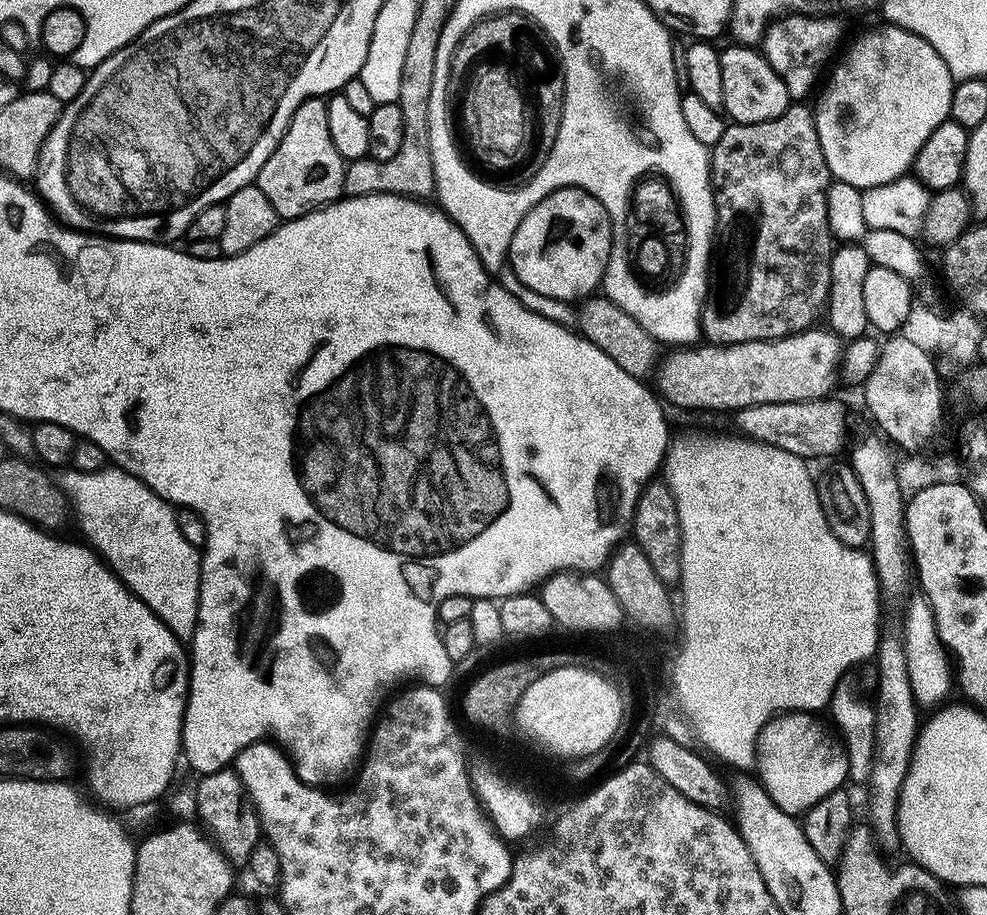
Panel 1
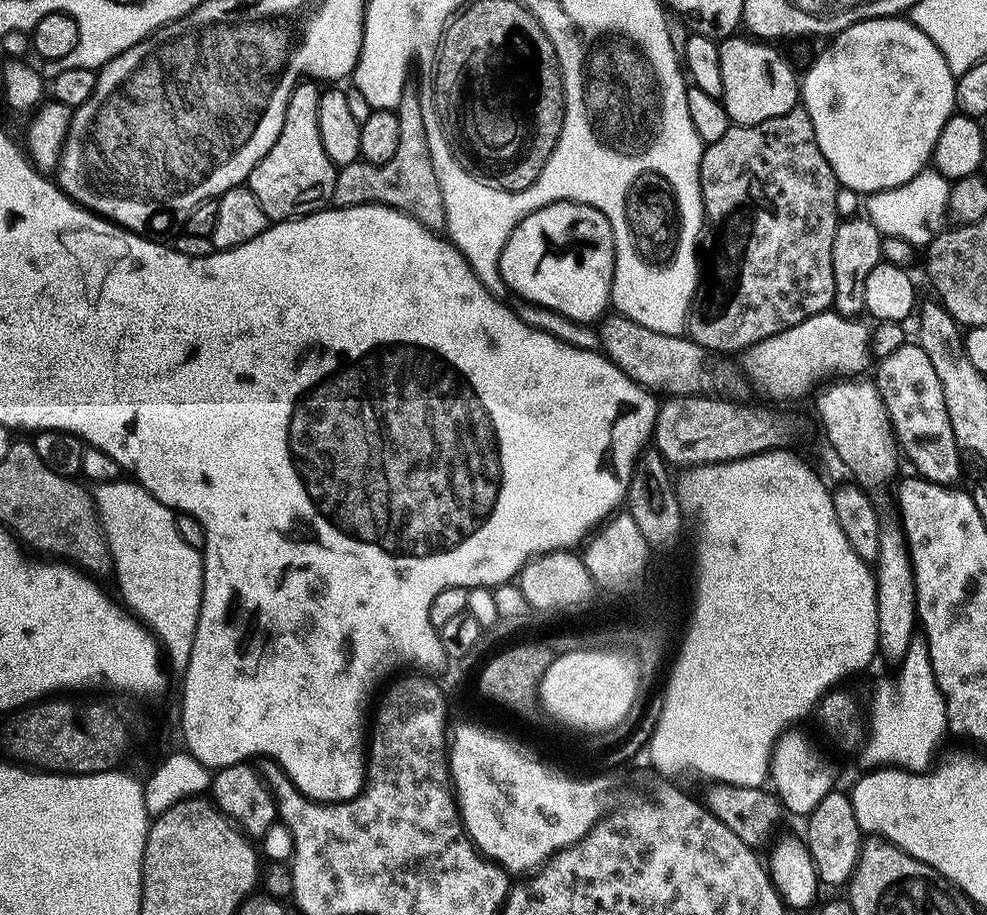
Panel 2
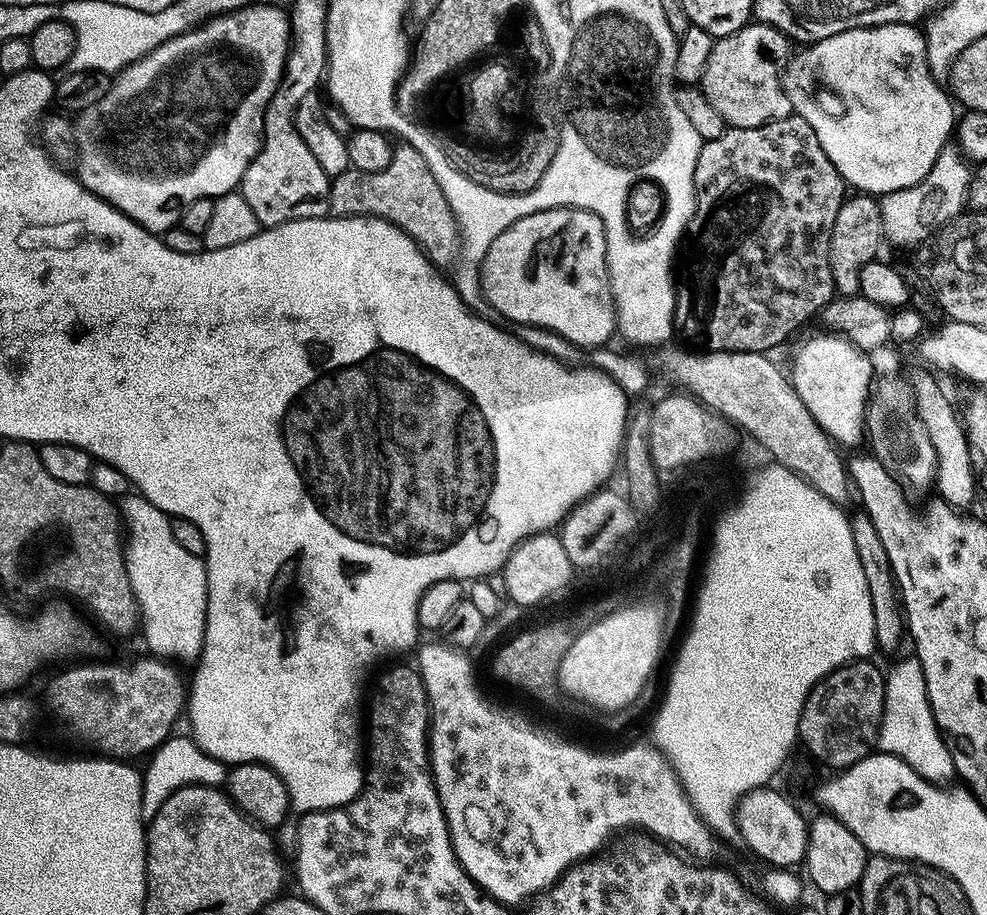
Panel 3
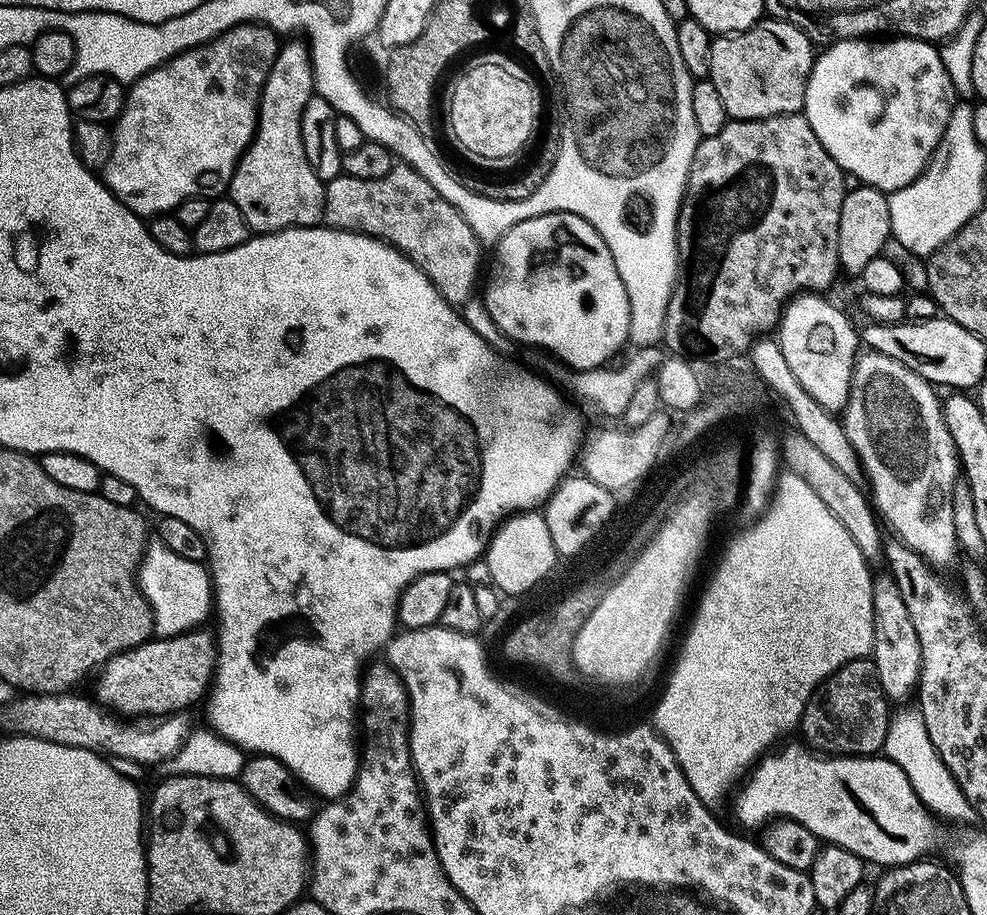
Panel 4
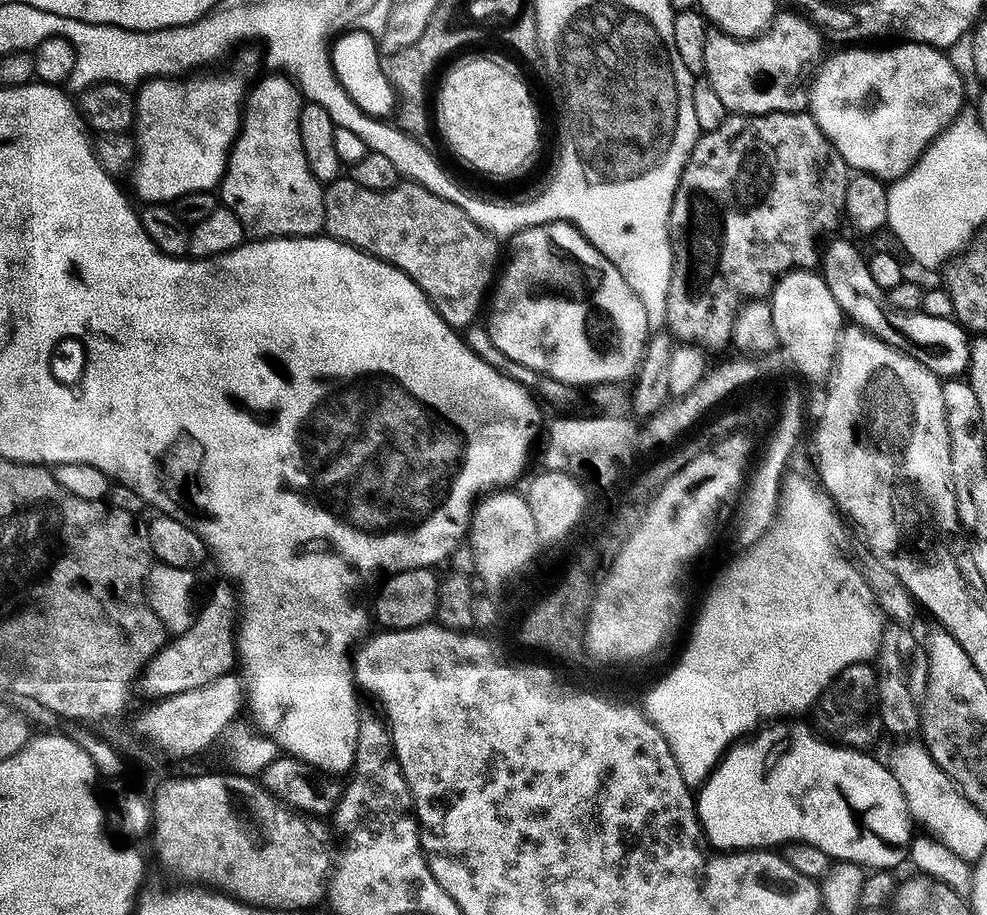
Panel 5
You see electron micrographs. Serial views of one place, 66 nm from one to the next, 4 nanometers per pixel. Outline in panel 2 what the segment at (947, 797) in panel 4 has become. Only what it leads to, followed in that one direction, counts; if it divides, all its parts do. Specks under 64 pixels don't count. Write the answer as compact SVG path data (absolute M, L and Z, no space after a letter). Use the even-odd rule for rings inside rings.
M913 642L898 670L896 691L886 682L876 690L870 704L868 739L859 755L861 764L868 772L880 766L894 764L914 774L929 771L942 740L947 738L948 704L941 694L934 670L929 662L929 648L924 642Z

